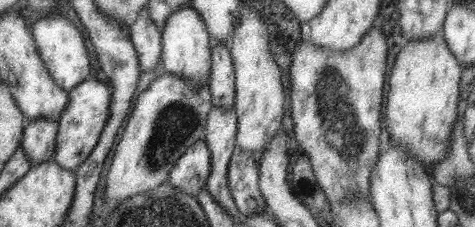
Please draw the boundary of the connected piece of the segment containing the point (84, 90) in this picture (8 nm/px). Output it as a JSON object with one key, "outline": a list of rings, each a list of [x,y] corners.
{"outline":[[[89,77],[68,91],[69,101],[58,119],[57,147],[53,160],[63,169],[77,169],[91,153],[110,114],[110,93],[105,82]]]}

